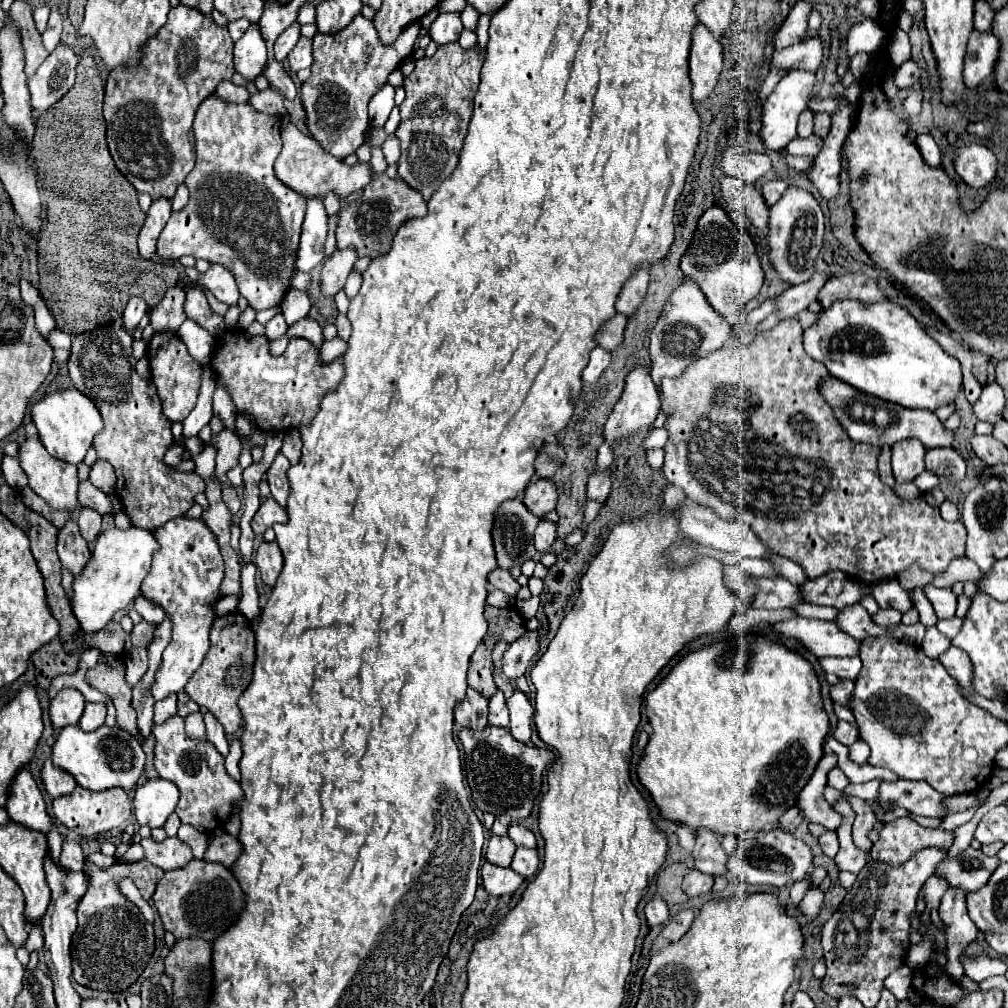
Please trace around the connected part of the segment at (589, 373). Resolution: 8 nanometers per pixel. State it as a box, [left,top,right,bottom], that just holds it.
[581,348,609,382]

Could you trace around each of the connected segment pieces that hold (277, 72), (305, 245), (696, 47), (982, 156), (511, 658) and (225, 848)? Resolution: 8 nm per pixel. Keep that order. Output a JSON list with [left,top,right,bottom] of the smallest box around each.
[[263,60,297,100],[295,200,329,272],[689,24,723,102],[953,144,997,188],[503,632,539,678],[203,834,241,868]]

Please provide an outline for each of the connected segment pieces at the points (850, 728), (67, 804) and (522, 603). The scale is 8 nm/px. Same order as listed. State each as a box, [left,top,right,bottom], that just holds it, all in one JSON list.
[[831,720,859,746],[53,786,131,838],[517,596,539,620]]

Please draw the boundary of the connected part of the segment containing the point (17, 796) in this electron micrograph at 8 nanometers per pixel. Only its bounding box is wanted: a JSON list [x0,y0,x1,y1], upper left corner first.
[7,768,53,836]

